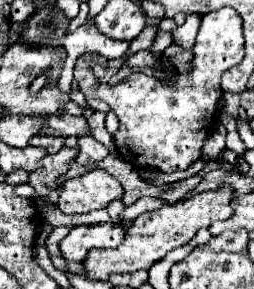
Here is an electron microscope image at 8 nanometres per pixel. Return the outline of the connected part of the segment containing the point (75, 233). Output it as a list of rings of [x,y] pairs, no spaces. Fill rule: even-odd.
[[[97,224],[97,226],[75,226],[61,240],[61,254],[65,260],[83,262],[93,248],[115,248],[123,242],[125,228],[115,224]]]

